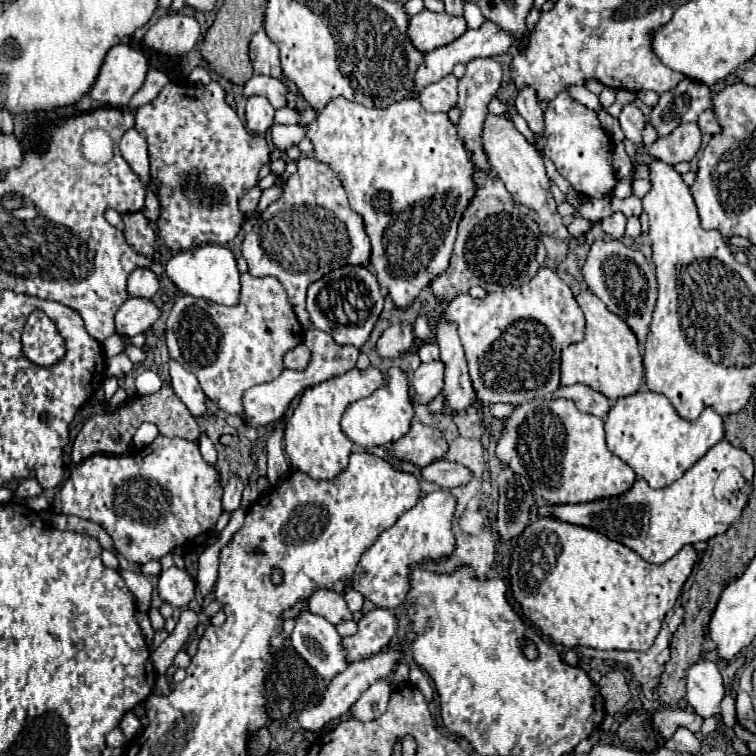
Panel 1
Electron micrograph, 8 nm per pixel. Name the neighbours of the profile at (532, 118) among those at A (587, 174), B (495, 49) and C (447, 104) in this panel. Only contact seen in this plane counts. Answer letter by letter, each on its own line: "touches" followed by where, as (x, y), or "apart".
A: touches (543, 127)
B: apart
C: apart

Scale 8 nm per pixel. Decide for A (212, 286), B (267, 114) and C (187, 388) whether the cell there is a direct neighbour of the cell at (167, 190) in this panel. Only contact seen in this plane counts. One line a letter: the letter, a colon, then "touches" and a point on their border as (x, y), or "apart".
A: touches (200, 245)
B: touches (250, 130)
C: apart

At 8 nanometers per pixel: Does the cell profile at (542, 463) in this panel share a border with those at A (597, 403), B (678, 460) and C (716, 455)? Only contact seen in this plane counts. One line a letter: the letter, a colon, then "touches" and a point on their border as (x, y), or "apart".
A: touches (577, 406)
B: touches (613, 453)
C: touches (593, 500)

